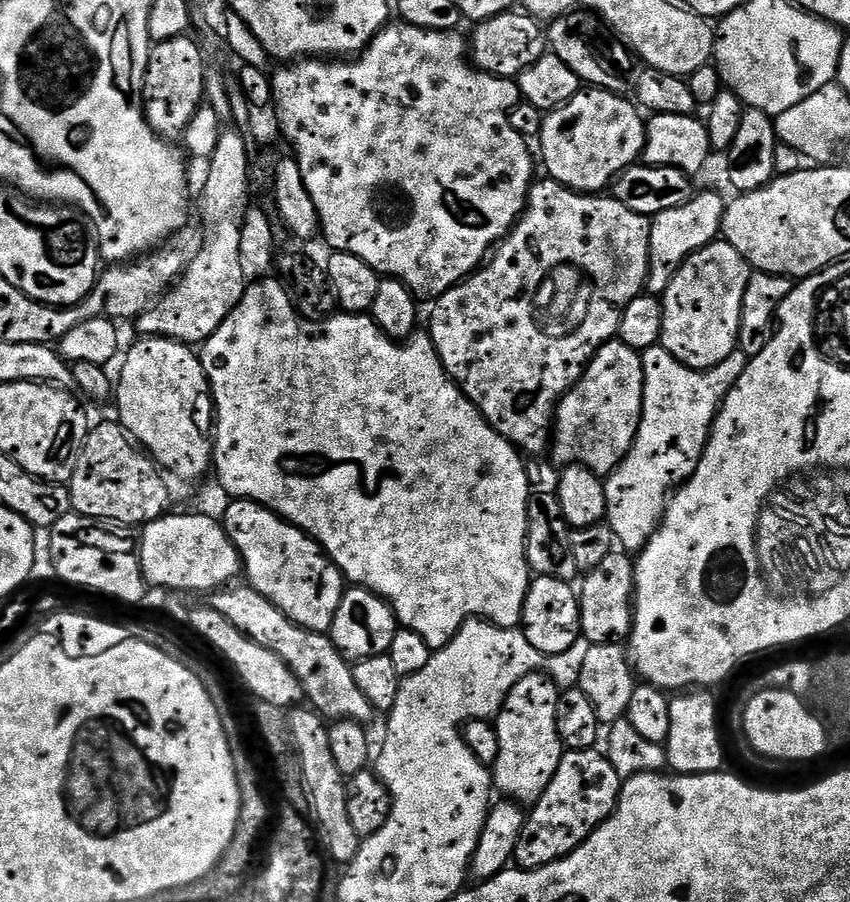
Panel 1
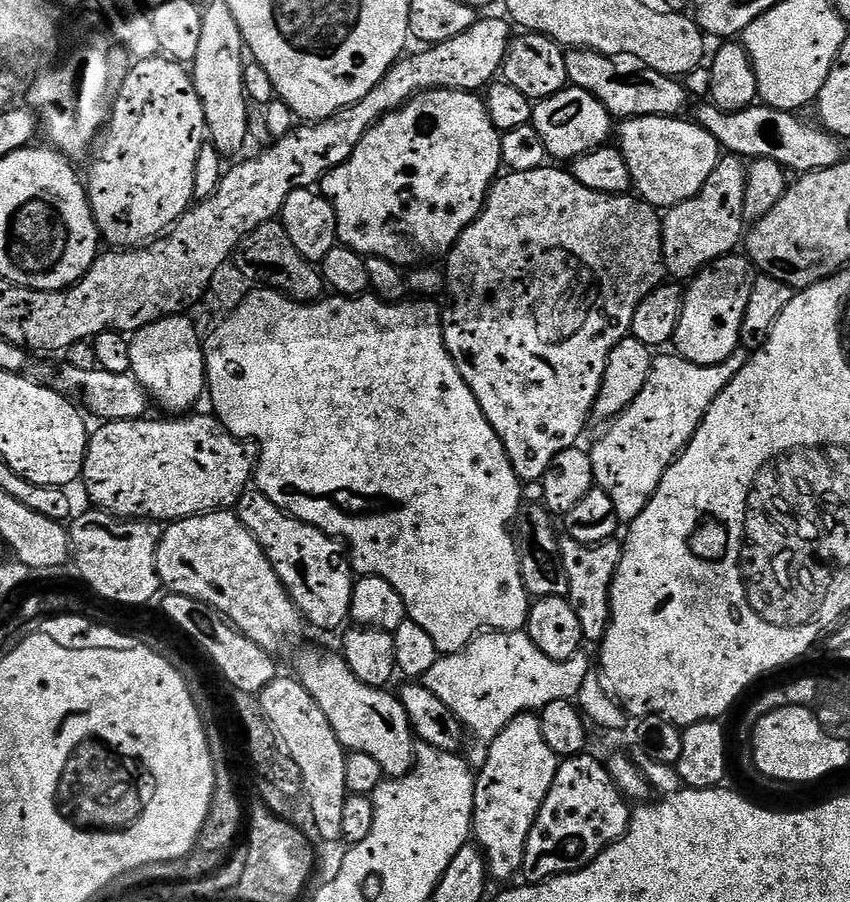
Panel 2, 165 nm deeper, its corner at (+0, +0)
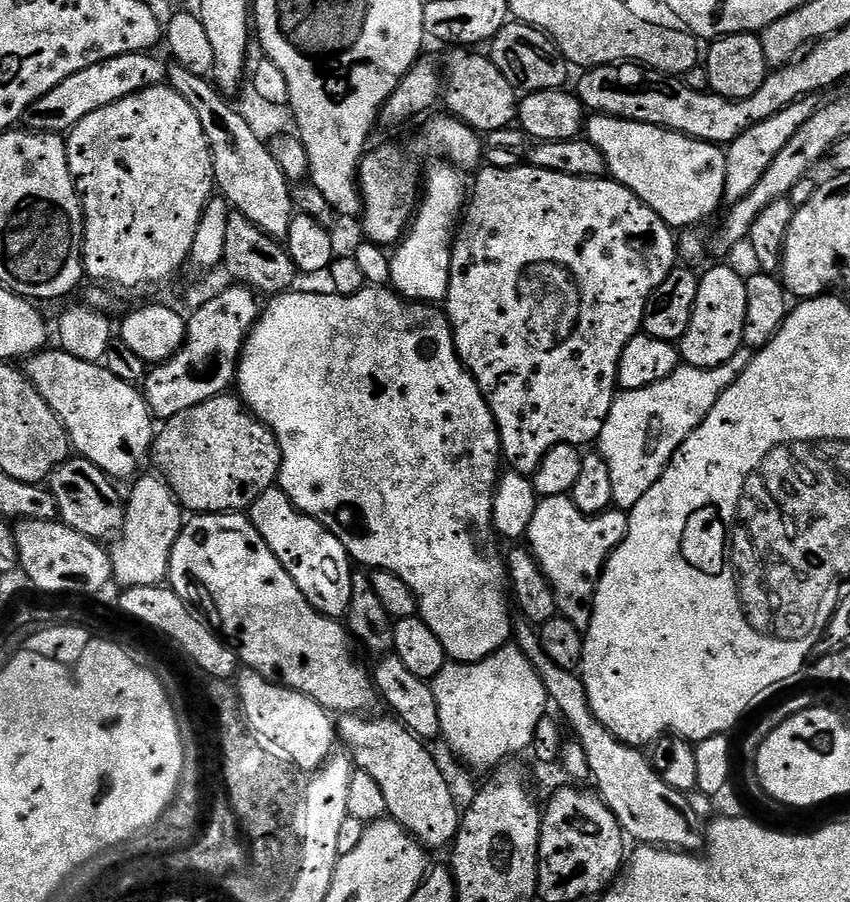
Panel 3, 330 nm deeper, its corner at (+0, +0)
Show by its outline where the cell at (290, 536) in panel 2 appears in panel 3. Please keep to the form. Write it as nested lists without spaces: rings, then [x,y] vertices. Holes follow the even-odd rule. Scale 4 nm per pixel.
[[[278,486],[266,489],[254,501],[250,519],[258,534],[262,534],[266,546],[270,546],[278,562],[282,562],[286,574],[294,578],[310,606],[318,609],[323,616],[347,617],[354,564],[344,549],[344,543],[329,528],[322,526],[322,522],[299,512]]]

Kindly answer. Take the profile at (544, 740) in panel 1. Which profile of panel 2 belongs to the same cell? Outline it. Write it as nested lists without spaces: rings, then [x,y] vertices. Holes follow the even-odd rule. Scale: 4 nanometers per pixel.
[[[536,714],[515,716],[487,746],[488,757],[485,758],[484,765],[478,768],[476,776],[472,836],[484,854],[484,861],[488,863],[489,877],[493,881],[508,880],[524,867],[526,838],[530,838],[530,830],[536,825],[536,819],[542,810],[542,802],[546,802],[546,794],[550,794],[550,786],[560,769],[561,757],[556,756],[543,738],[540,718]]]

